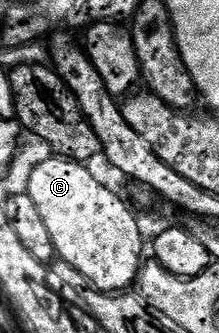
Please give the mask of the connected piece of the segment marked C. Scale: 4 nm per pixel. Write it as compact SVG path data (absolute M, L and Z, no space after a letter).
M48 155L45 161L40 161L32 169L28 177L26 192L50 231L50 239L54 243L57 258L88 280L93 289L100 289L103 293L123 293L131 290L136 284L136 276L140 274L140 267L146 260L146 237L140 230L140 221L135 217L133 206L124 201L112 189L107 189L94 174L87 164L71 161L65 157Z

